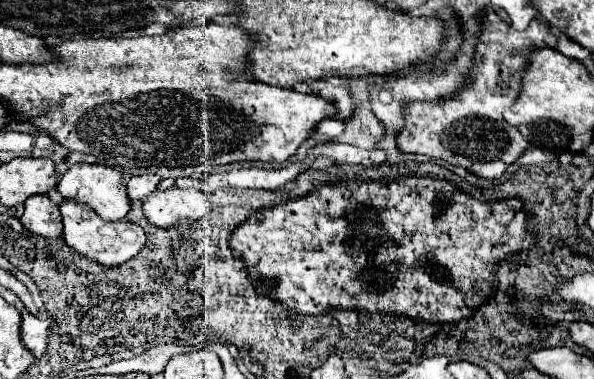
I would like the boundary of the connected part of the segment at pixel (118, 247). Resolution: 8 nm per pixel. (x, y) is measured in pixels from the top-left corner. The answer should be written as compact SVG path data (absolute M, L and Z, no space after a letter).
M63 201L61 215L63 215L63 239L65 239L65 243L103 267L123 265L125 261L133 259L145 247L143 229L127 219L115 221L115 223L103 221L91 207L81 205L77 201Z

